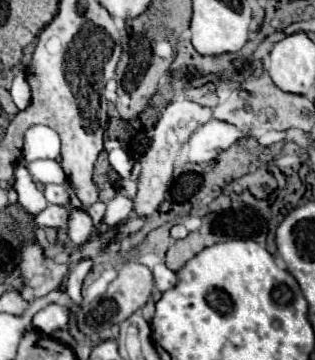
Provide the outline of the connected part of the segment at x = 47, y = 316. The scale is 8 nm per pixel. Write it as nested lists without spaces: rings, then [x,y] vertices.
[[[48,304],[46,308],[42,308],[40,312],[34,314],[32,318],[32,326],[42,332],[42,334],[52,334],[58,328],[66,328],[68,326],[68,306],[58,306],[58,304]]]

